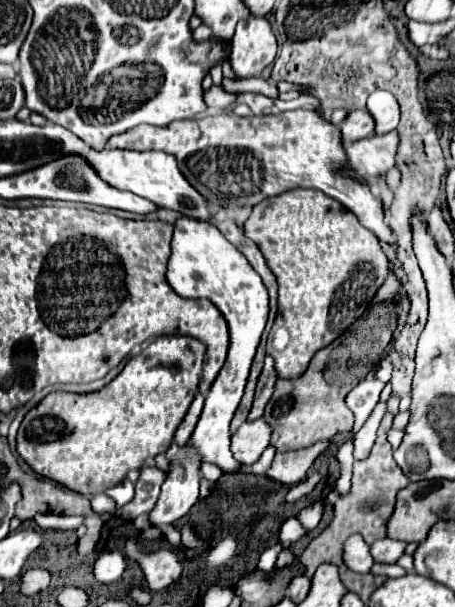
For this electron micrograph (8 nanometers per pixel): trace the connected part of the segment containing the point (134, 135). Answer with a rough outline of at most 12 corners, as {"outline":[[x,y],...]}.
{"outline":[[314,110],[140,124],[108,148],[162,150],[220,208],[322,190],[392,242],[370,186],[336,174]]}

